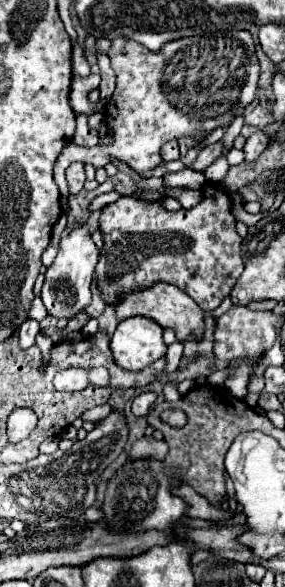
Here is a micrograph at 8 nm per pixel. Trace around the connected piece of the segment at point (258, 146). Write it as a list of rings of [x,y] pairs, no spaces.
[[[261,130],[253,132],[253,134],[247,138],[245,148],[243,148],[245,160],[247,160],[247,162],[253,162],[253,160],[267,148],[267,144],[269,144],[269,136],[267,136],[265,132],[261,132]]]

